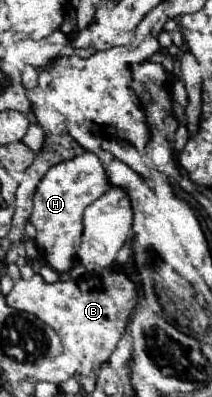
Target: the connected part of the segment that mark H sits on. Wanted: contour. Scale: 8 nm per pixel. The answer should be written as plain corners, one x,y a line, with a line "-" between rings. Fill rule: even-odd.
94,152
78,154
68,162
60,162
48,170
48,174
40,180
40,186
34,194
34,212
30,222
34,224
38,236
36,244
44,250
46,262
56,270
64,272
70,266
70,260
78,248
82,234
82,210
100,198
108,190
106,170
100,166

